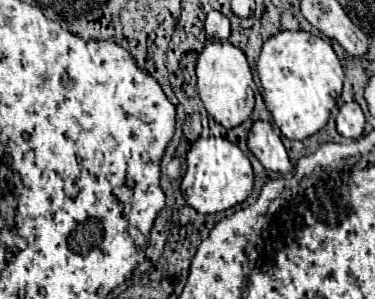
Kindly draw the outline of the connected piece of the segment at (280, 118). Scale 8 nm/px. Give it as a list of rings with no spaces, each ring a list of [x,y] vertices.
[[[278,32],[262,46],[256,62],[262,84],[262,98],[270,110],[282,136],[288,140],[304,140],[322,130],[330,118],[330,110],[342,92],[344,70],[332,46],[310,32]]]

